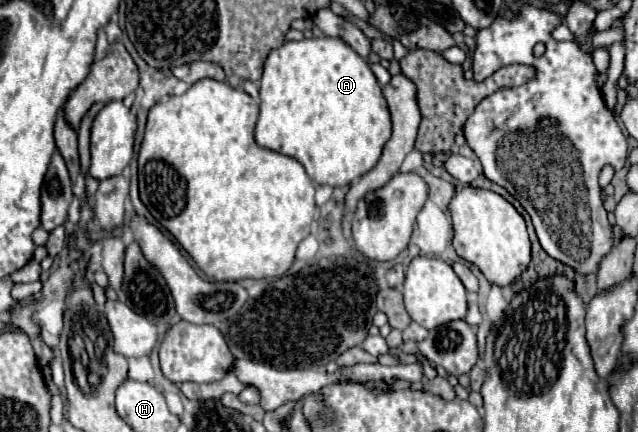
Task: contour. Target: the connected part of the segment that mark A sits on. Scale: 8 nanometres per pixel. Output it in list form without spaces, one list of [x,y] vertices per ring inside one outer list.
[[[336,37],[286,41],[264,61],[260,117],[254,139],[260,147],[294,157],[318,185],[344,187],[368,173],[392,133],[390,111],[366,59]]]

